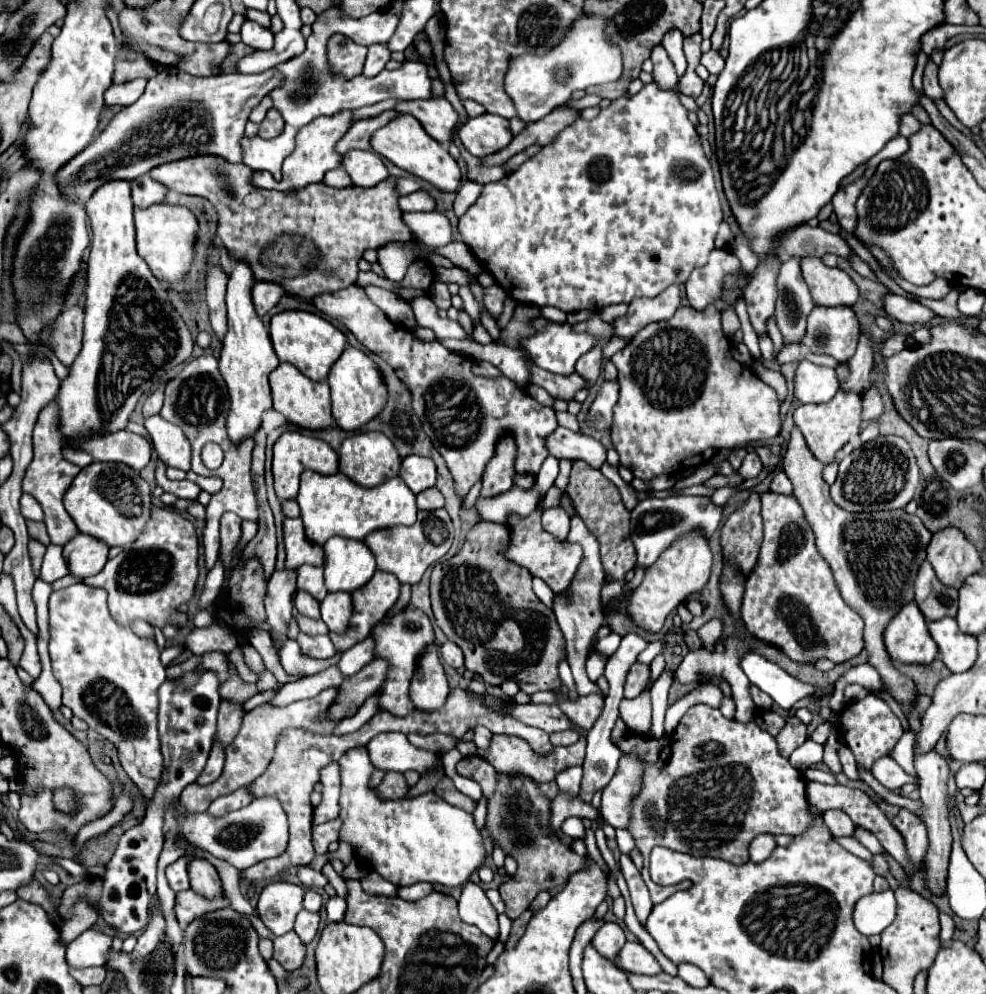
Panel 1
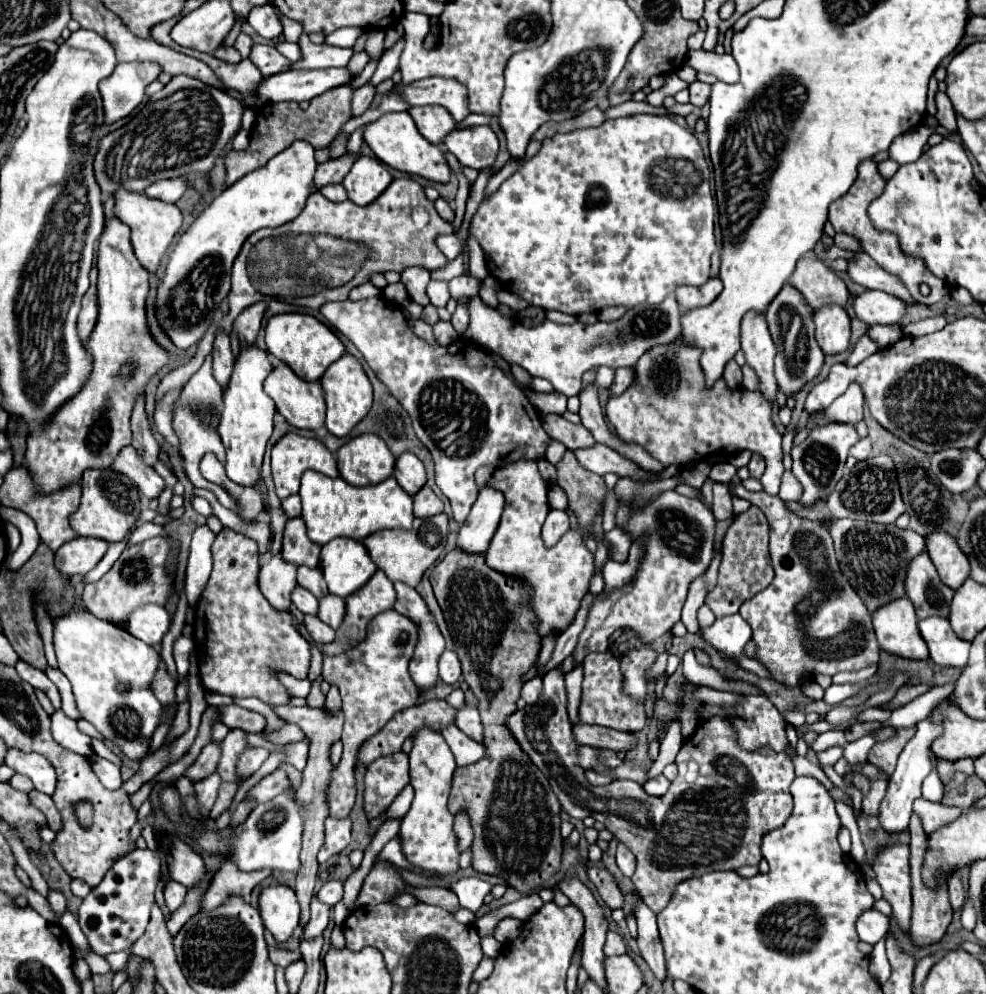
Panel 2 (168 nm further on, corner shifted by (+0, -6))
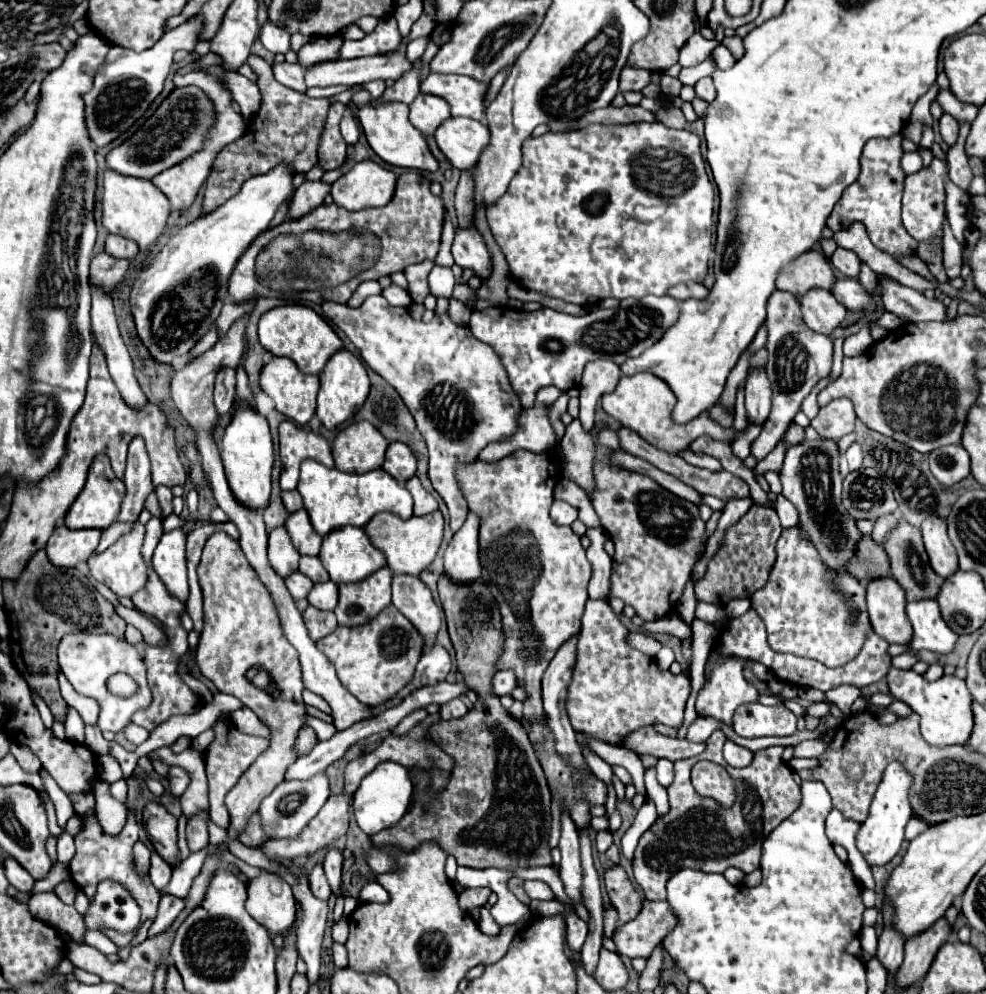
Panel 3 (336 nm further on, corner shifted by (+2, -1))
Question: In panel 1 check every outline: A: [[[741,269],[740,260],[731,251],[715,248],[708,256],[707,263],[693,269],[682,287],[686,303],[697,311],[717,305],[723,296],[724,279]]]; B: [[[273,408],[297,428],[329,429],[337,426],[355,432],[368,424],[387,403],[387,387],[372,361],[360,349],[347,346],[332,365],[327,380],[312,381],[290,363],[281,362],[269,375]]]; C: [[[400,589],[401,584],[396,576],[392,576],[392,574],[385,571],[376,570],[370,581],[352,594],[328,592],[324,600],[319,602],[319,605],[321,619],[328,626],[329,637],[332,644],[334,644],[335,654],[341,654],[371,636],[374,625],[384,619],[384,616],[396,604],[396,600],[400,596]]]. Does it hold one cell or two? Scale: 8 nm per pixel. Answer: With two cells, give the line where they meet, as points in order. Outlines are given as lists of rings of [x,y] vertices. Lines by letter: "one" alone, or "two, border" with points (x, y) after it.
A: one
B: two, border (327, 380), (330, 393), (330, 411), (334, 425)
C: two, border (351, 594), (352, 612), (346, 629), (342, 633), (329, 632)

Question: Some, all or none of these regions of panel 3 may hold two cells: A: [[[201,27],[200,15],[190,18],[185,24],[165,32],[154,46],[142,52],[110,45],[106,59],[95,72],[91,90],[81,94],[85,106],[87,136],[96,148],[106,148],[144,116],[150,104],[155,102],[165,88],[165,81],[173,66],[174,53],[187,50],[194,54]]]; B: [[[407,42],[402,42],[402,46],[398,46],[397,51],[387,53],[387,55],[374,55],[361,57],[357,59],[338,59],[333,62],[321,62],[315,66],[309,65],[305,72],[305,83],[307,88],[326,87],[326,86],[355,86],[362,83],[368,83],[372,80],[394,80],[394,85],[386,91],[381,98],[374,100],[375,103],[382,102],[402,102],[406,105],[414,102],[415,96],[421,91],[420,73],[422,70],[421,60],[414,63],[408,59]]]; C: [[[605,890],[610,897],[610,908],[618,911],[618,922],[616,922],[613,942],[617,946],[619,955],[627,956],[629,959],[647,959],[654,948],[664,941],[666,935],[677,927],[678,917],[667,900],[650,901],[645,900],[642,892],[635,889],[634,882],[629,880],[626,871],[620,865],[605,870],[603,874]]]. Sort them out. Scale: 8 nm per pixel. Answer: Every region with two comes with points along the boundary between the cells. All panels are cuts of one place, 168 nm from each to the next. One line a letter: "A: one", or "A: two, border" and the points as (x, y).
A: one
B: two, border (413, 63), (412, 69), (394, 82)
C: two, border (645, 900), (635, 918), (626, 922), (615, 931)

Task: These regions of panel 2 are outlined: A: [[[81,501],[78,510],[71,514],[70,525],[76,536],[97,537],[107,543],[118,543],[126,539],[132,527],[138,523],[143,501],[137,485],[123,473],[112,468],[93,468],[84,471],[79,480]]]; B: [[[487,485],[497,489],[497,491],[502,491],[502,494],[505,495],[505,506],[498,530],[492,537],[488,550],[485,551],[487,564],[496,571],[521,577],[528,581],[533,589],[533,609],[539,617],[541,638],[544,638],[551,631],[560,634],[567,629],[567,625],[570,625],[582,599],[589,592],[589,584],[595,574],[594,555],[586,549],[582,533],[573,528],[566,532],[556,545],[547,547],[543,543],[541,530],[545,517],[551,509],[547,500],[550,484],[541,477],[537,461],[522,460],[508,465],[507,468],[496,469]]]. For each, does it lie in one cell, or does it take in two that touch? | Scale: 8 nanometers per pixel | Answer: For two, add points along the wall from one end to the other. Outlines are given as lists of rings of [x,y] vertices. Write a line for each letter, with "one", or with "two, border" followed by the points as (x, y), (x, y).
A: one
B: one

